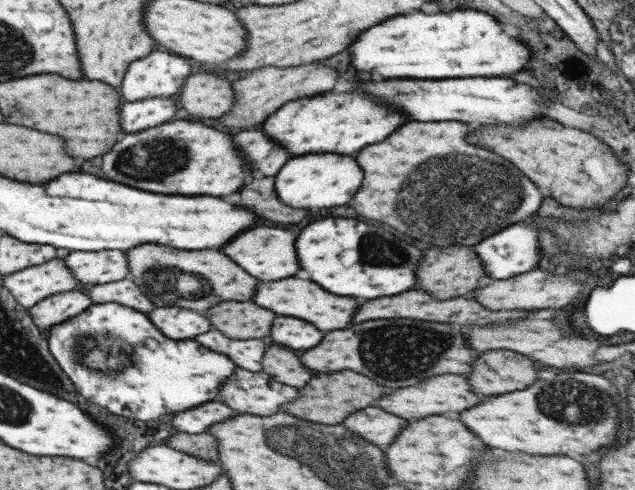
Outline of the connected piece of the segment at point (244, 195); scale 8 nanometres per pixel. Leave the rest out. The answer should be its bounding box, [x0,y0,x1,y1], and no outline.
[239,176,307,224]

